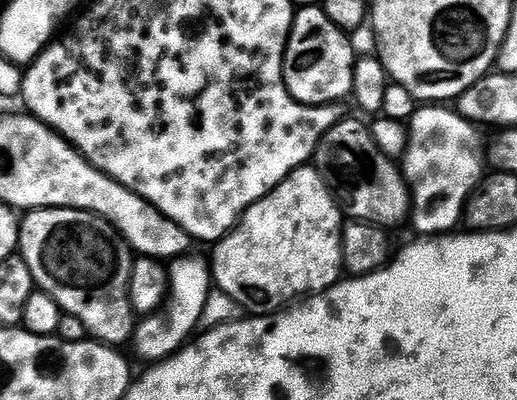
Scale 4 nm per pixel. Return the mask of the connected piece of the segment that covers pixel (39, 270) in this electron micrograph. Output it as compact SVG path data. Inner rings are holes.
M77 208L31 209L20 222L18 252L30 266L33 285L50 294L61 313L80 319L89 337L109 346L131 341L134 313L128 287L134 253L108 221Z

